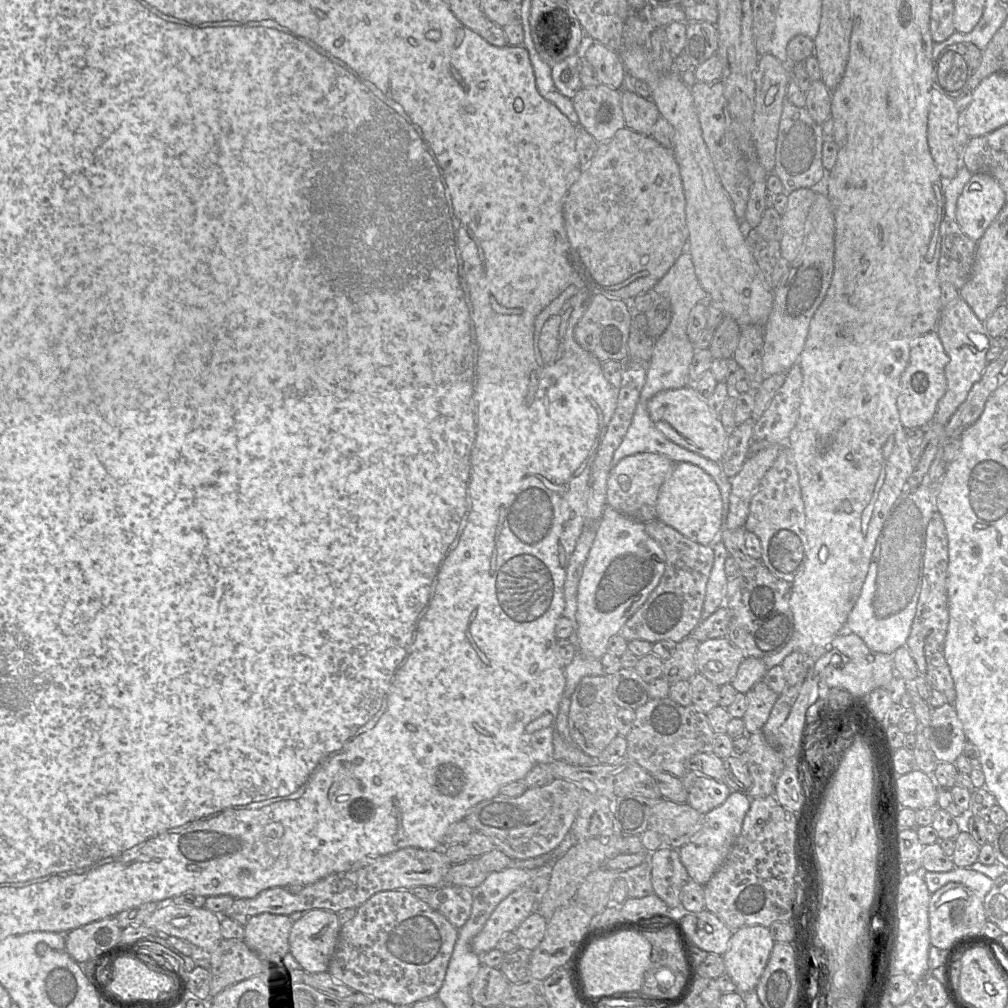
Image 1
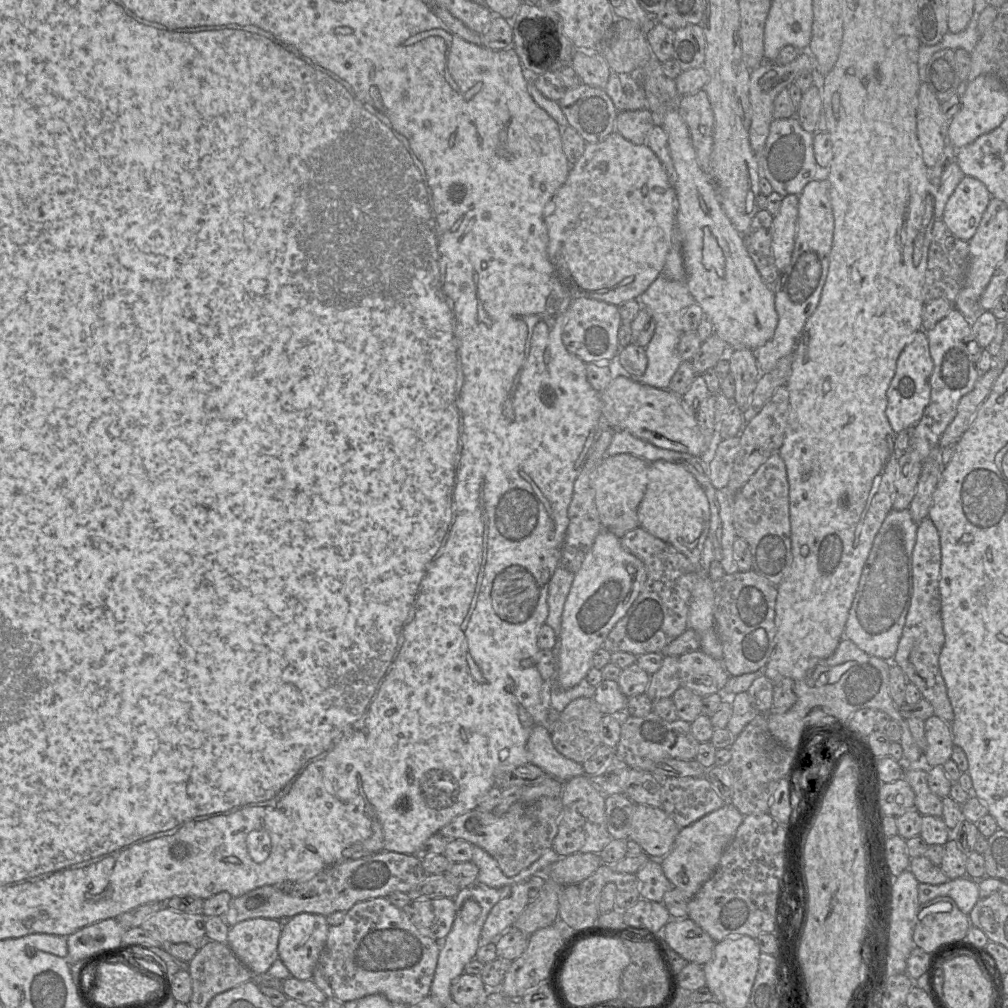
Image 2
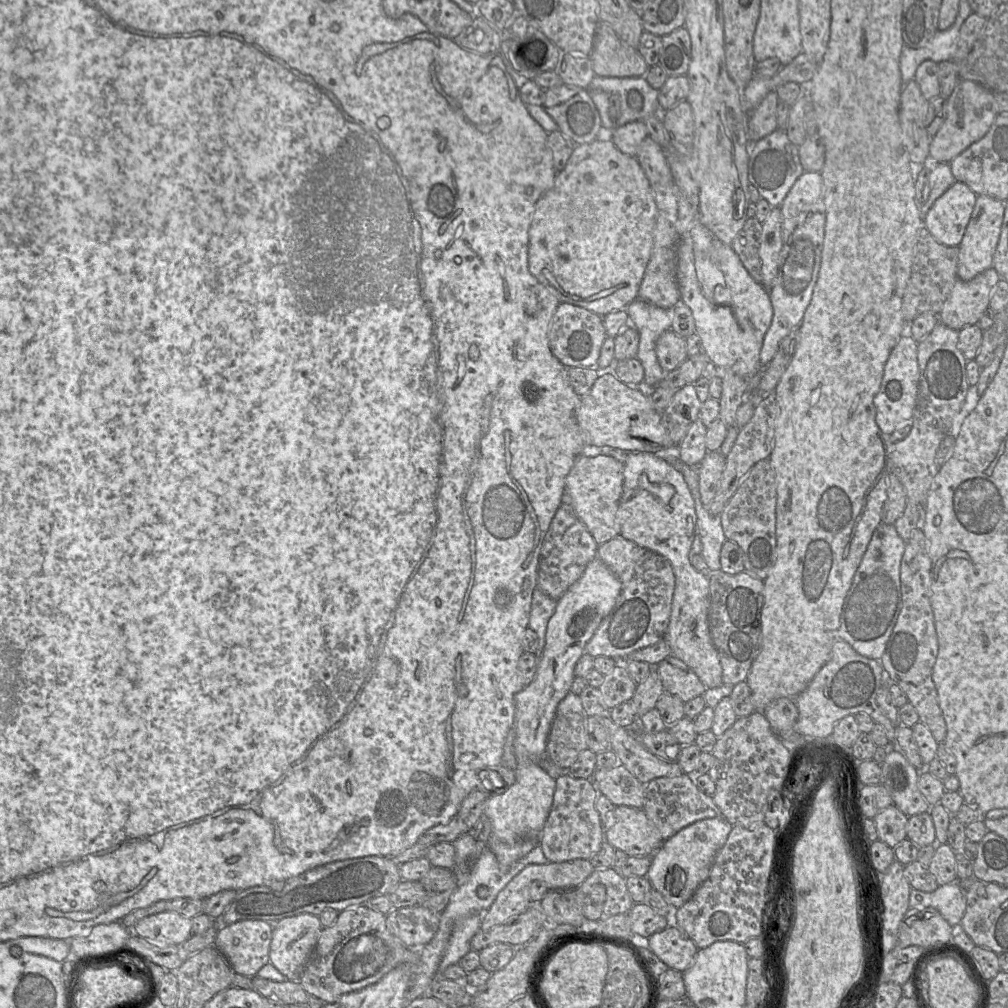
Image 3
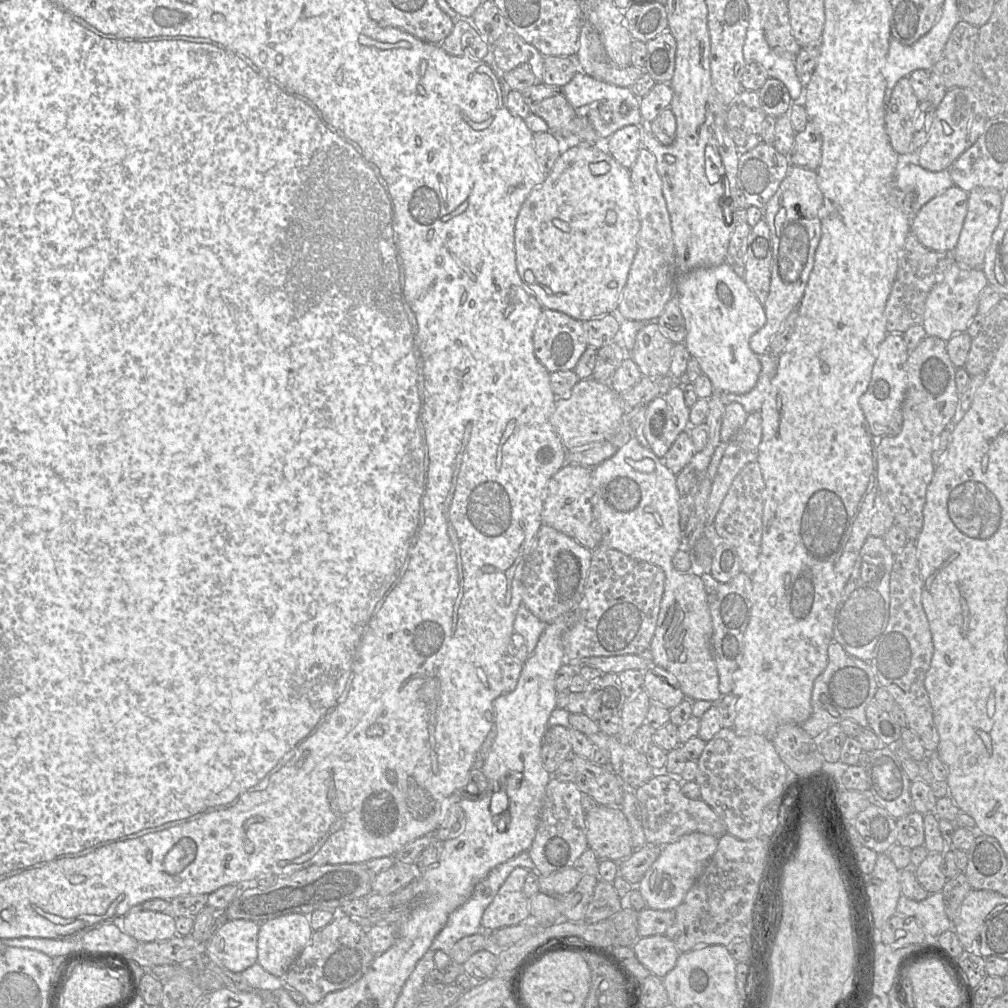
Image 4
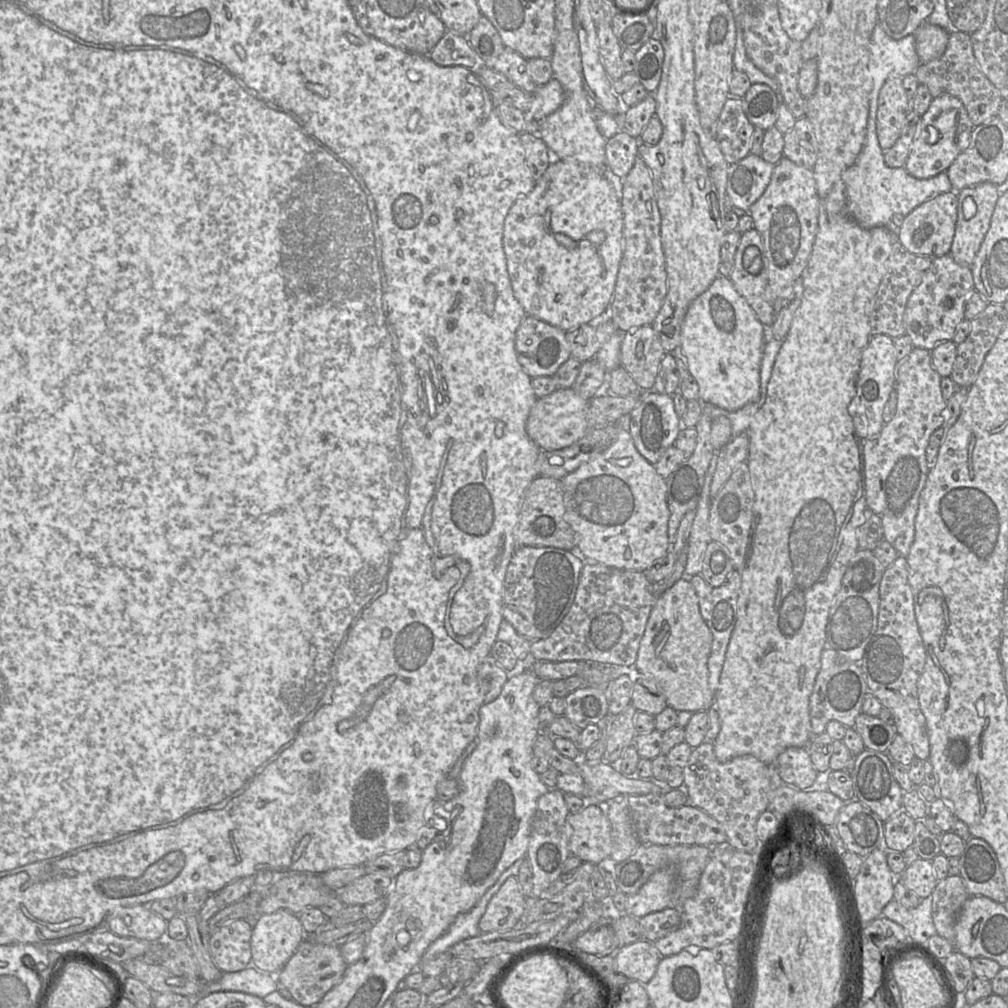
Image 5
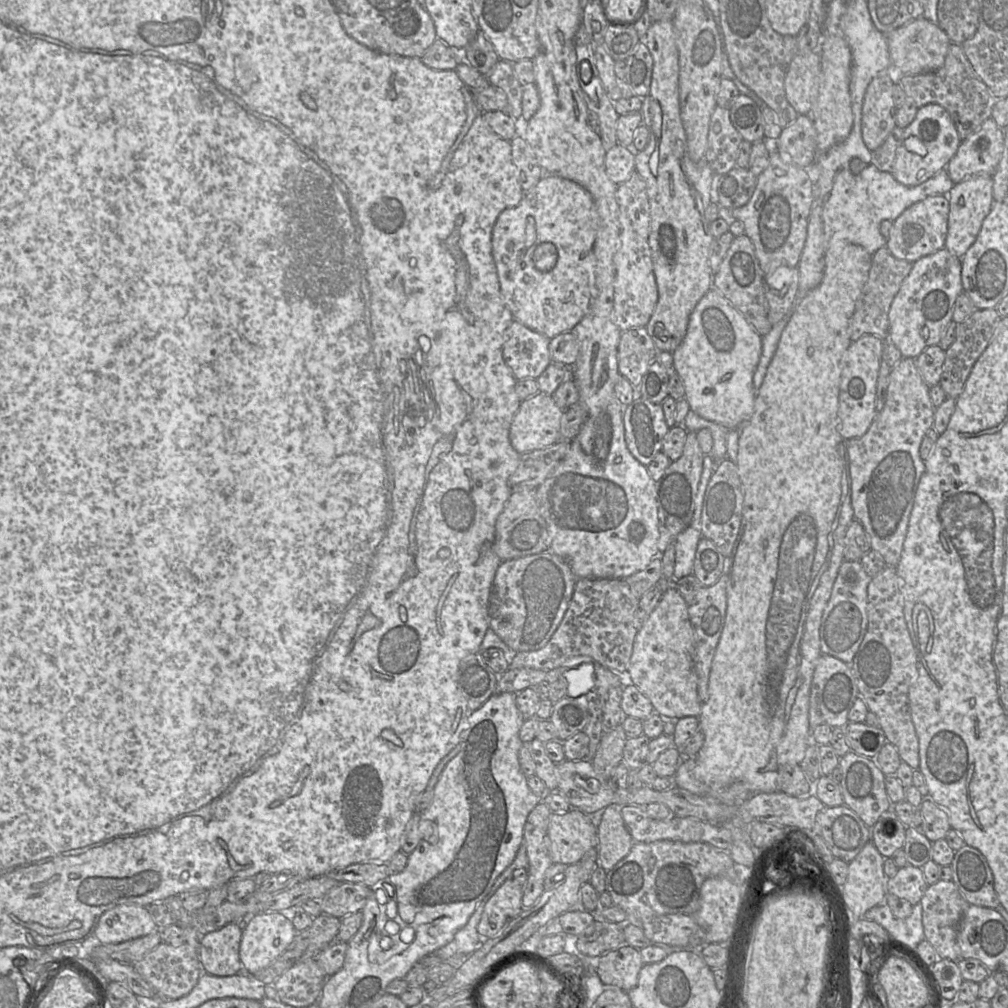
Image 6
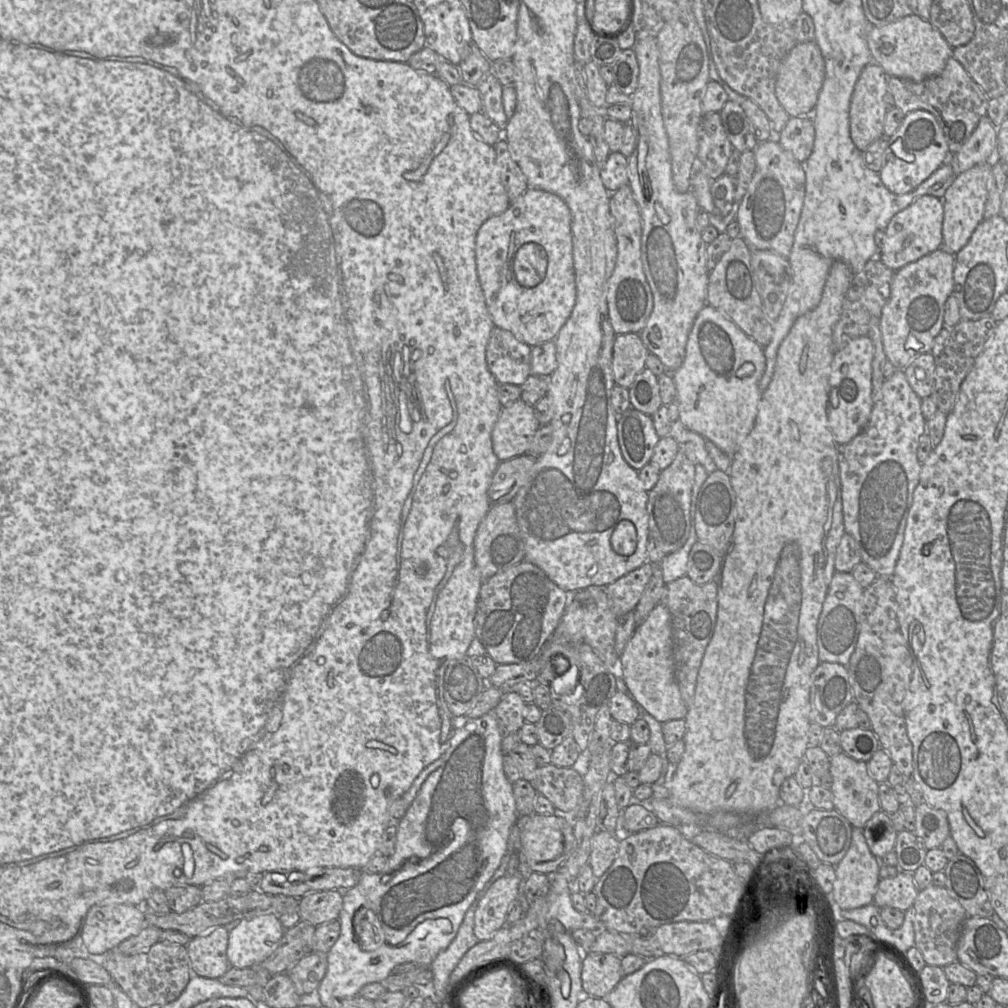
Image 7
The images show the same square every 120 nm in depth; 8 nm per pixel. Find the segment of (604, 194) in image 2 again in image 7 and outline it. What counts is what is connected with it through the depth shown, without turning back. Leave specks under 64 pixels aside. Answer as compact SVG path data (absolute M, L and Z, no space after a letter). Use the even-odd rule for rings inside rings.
M528 188L521 196L511 202L510 206L503 213L493 216L483 223L476 235L475 259L477 274L493 324L496 328L511 332L517 340L531 347L553 341L571 315L576 303L577 290L573 264L571 221L570 209L563 199L553 193L538 188Z

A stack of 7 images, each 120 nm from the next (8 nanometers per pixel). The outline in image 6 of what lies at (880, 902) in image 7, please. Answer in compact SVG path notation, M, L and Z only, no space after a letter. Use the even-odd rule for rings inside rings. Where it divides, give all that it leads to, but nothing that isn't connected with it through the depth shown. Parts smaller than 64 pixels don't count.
M908 864L887 881L888 895L895 895L909 901L913 906L918 904L929 885L925 881L922 869Z

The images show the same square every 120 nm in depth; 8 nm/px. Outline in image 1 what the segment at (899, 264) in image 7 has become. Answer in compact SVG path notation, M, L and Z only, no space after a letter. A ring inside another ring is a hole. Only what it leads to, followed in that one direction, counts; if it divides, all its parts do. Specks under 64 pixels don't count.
M972 173L958 197L956 221L963 233L978 241L1005 203L1005 193L996 179Z

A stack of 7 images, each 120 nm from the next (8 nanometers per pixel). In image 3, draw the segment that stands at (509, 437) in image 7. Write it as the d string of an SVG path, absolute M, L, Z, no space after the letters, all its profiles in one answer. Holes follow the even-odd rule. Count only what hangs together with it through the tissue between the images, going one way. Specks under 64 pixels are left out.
M602 371L600 372L600 375L590 388L589 392L587 394L580 396L580 405L577 410L577 422L579 424L579 427L582 431L583 434L583 439L586 447L589 450L601 450L604 447L612 447L616 449L621 449L625 452L651 452L651 453L656 453L660 450L663 449L668 449L671 446L678 446L678 445L672 445L670 438L668 436L667 430L664 427L662 423L662 412L658 412L652 405L652 401L650 398L650 391L652 388L645 388L644 386L631 386L628 384L623 383L620 381L615 374L612 371Z

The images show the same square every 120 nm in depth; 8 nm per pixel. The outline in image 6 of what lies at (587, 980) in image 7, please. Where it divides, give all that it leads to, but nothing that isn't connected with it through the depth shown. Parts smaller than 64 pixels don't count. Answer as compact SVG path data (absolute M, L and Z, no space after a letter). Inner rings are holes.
M624 944L598 958L596 973L605 988L616 987L627 992L637 985L643 966L640 950Z

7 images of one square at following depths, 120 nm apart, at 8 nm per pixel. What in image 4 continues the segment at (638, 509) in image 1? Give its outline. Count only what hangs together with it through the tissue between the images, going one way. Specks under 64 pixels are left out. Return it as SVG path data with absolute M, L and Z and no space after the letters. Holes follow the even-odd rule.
M564 464L549 480L543 498L542 525L548 525L594 550L602 540L602 532L593 515L590 502L592 468Z

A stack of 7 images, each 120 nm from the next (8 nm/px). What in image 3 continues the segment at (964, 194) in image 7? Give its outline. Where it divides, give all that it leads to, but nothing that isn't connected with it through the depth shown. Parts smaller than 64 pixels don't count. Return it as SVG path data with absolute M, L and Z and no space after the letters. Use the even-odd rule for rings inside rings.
M977 195L971 218L959 244L958 278L969 281L993 265L1004 218L1005 202L987 195Z

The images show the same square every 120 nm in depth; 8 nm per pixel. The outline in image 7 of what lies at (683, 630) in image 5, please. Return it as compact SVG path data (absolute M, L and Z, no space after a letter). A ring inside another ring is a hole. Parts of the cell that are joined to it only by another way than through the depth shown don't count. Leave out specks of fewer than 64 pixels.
M657 604L638 625L620 655L623 680L640 708L645 709L661 724L684 719L688 707L681 697L675 678L671 615L666 606Z

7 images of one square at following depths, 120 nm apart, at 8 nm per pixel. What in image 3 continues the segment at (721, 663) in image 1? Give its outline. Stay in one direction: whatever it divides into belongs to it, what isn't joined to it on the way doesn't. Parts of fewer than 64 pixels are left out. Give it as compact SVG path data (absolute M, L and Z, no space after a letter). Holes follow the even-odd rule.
M667 660L652 666L656 668L665 692L677 696L684 703L707 689L694 672L676 667Z

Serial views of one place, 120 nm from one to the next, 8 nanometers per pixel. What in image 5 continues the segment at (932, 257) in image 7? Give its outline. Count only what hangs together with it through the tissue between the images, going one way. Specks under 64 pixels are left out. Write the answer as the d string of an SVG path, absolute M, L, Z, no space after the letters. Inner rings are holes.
M950 254L933 257L921 283L909 296L904 313L905 334L910 337L913 347L931 351L938 345L951 341L958 325L965 319L965 302L973 291L970 266L958 264Z

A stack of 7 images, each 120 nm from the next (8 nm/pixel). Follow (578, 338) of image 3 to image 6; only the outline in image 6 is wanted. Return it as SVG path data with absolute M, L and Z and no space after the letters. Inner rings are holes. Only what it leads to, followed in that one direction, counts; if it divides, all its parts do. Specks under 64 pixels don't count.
M516 321L507 328L502 356L518 381L537 379L552 363L550 340Z

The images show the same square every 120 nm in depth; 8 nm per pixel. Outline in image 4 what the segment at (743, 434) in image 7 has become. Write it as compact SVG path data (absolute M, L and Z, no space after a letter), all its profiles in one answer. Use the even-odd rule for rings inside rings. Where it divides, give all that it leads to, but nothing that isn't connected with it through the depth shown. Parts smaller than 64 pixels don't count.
M725 262L680 274L675 282L675 294L686 328L683 344L710 380L714 393L751 391L758 381L761 363L750 347L750 338L766 324L764 305Z

